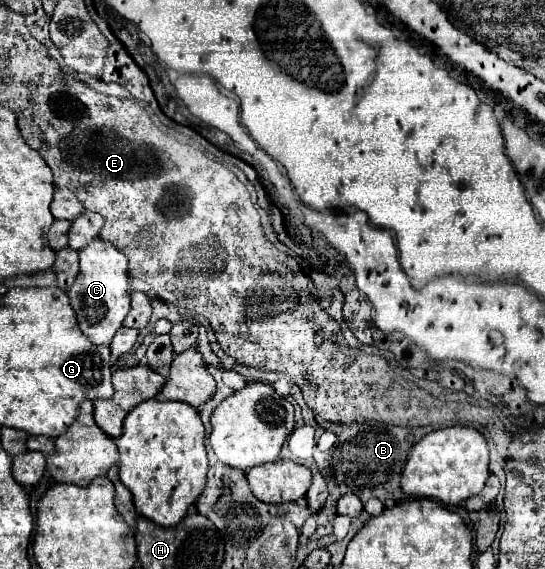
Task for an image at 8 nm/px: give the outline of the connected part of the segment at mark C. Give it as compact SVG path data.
M96 238L80 252L80 274L68 288L70 304L76 312L80 330L94 344L108 346L114 332L122 326L130 312L130 282L128 282L128 260L110 242Z

